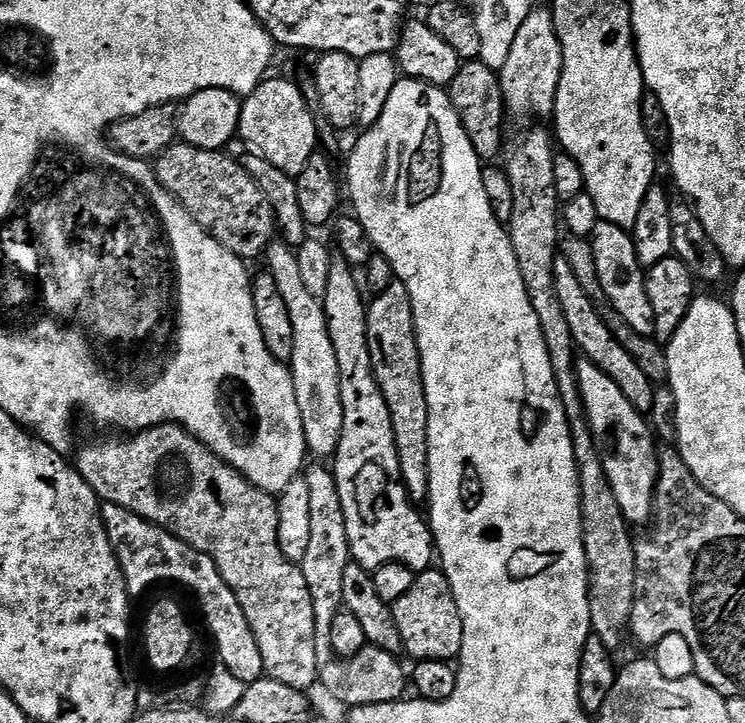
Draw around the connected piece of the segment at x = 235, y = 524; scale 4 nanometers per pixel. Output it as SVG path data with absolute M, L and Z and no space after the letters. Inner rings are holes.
M159 424L146 429L145 432L137 432L131 438L121 438L116 434L109 436L112 436L109 440L90 441L80 453L78 453L79 451L75 453L75 456L77 456L76 460L74 459L74 467L80 473L80 477L90 486L92 493L104 504L122 506L126 510L138 514L144 520L156 524L159 528L165 528L167 532L189 544L193 552L198 552L201 557L211 561L214 565L215 575L228 588L229 593L236 597L238 606L242 606L242 614L246 614L246 622L250 622L250 630L254 630L254 642L258 642L258 650L262 650L264 675L278 682L286 682L286 686L294 686L305 690L311 689L311 684L315 685L318 680L318 650L314 646L314 602L310 598L306 578L300 573L300 565L289 562L286 554L282 554L282 550L278 546L277 497L258 490L258 486L254 486L249 482L241 472L234 470L226 462L222 462L222 458L218 458L218 454L210 451L199 438L193 436L191 432L187 432L181 424Z

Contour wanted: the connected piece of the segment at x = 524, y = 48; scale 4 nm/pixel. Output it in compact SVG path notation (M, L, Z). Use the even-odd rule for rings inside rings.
M547 7L535 8L522 22L522 27L510 46L506 66L498 73L504 106L509 117L528 120L531 116L551 117L556 110L558 82L562 74L562 46L554 30L554 18Z

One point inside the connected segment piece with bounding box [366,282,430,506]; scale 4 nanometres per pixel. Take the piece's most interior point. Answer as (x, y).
(391, 330)

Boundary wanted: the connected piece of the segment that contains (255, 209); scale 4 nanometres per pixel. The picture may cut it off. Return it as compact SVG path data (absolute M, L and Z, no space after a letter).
M175 142L154 160L156 181L226 250L245 262L258 261L277 235L274 210L238 161L223 151L211 152Z

